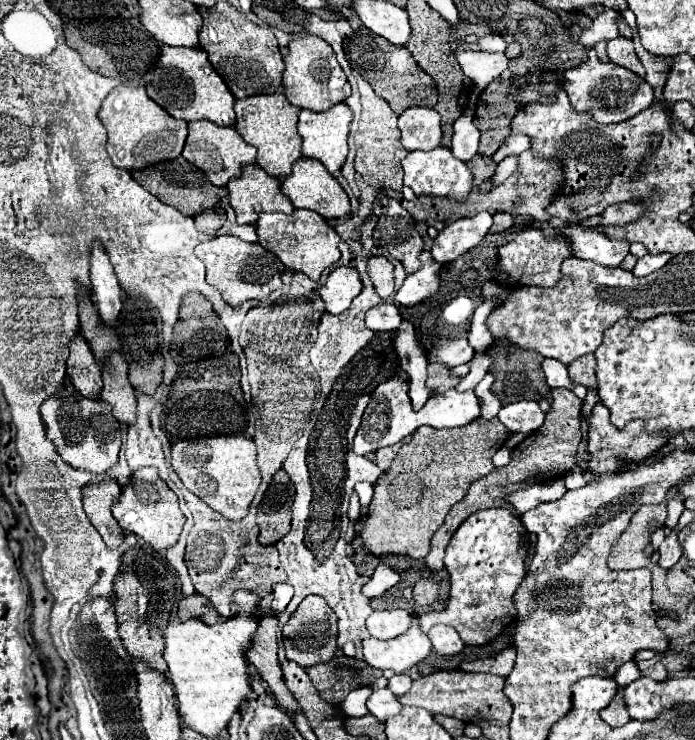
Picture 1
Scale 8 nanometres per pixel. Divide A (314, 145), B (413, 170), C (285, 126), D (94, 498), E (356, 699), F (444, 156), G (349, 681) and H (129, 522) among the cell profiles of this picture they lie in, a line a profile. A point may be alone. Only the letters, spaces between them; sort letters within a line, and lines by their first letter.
A
B F
C
D
E
G
H

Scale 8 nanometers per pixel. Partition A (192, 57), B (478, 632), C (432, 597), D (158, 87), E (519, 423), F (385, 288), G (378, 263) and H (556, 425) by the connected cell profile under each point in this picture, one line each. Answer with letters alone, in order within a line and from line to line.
A D
B
C
E
F G
H

